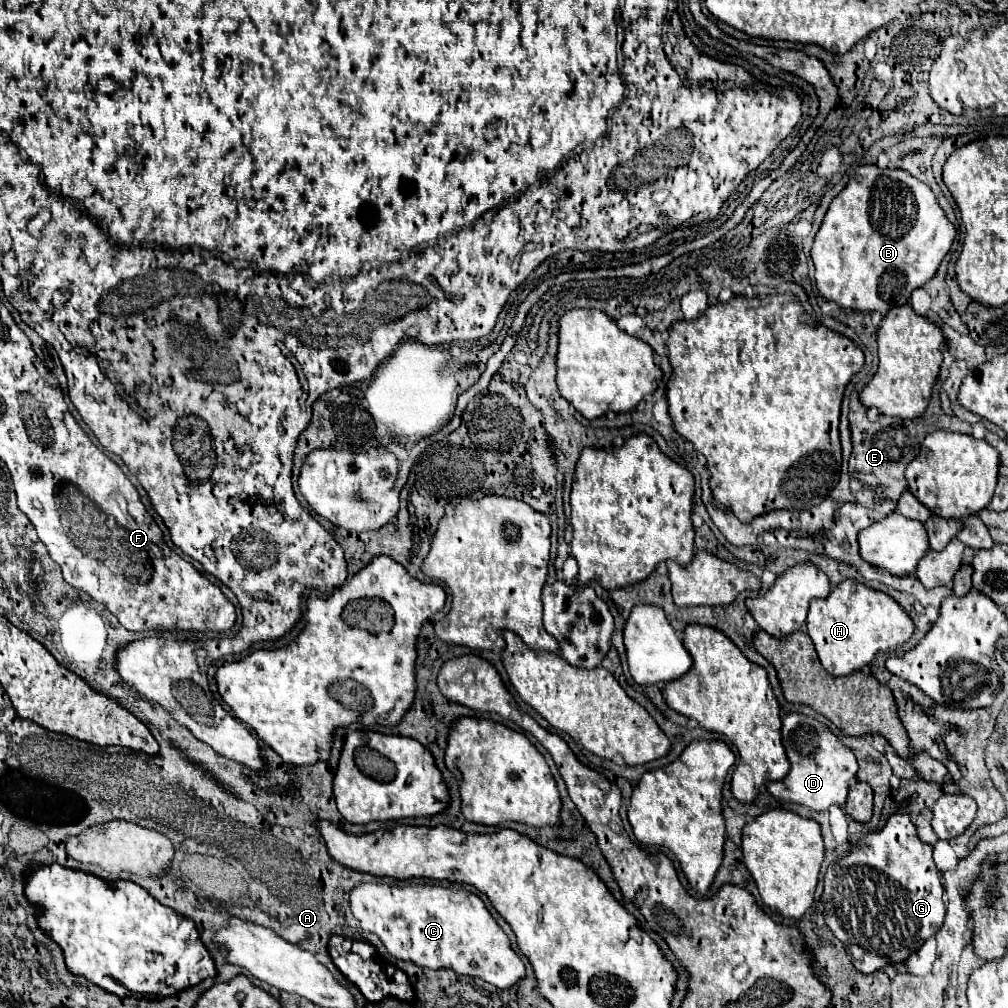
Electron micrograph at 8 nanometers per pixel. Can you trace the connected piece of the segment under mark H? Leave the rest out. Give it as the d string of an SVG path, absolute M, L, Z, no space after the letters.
M844 580L828 598L810 602L806 628L822 668L832 676L844 676L870 664L878 652L904 644L914 632L914 622L888 594L870 590L856 580Z

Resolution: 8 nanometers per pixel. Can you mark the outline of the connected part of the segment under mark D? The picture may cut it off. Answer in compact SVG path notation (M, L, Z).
M798 712L782 716L782 744L792 768L782 782L768 782L768 792L778 800L806 804L812 810L828 810L832 804L844 806L850 778L854 778L858 772L858 762L854 754L844 748L842 742L818 720L806 718Z

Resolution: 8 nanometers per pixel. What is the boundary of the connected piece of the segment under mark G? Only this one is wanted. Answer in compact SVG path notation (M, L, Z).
M892 814L880 832L866 834L862 840L856 842L848 856L828 866L824 876L822 900L826 908L826 924L844 944L856 970L870 974L884 968L886 964L904 962L940 930L946 914L942 896L942 872L932 860L932 846L924 844L918 838L916 826L908 814Z

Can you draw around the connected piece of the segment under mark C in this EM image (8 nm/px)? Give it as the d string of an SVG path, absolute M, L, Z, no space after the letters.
M360 884L350 892L350 908L362 928L374 932L394 958L430 970L452 968L460 976L482 978L500 990L526 976L526 968L512 950L508 936L472 892L432 884Z

